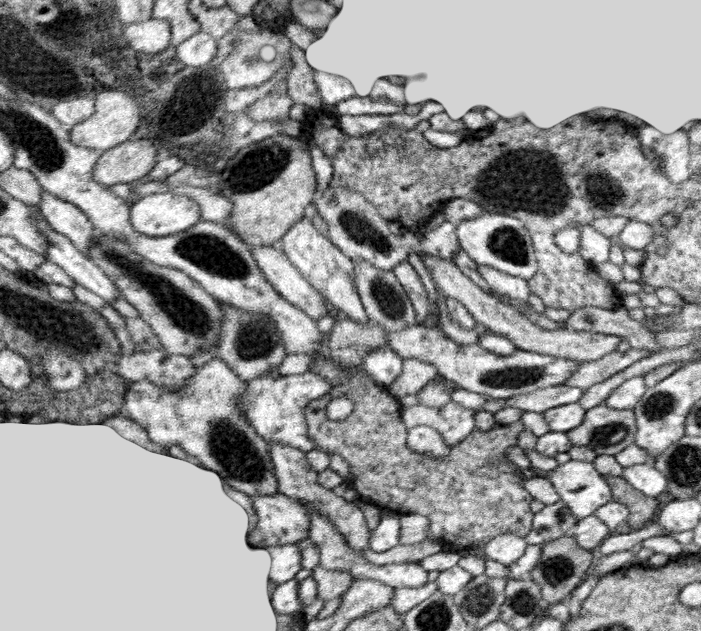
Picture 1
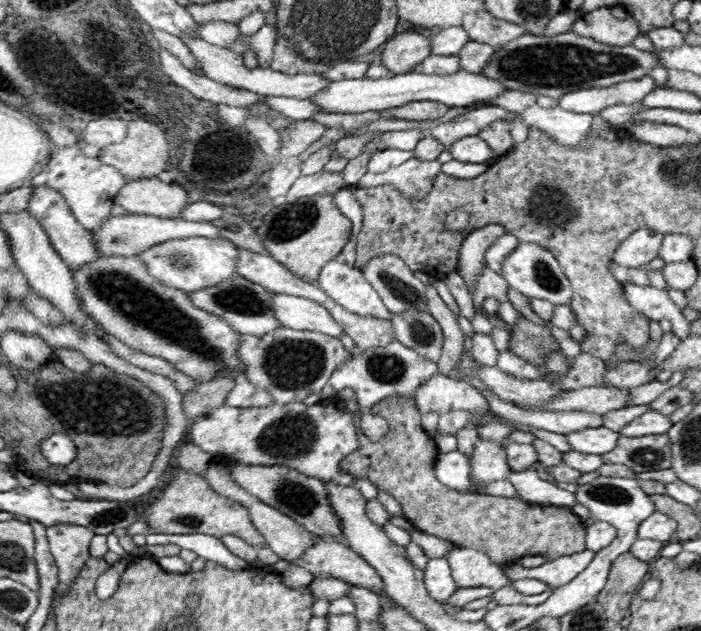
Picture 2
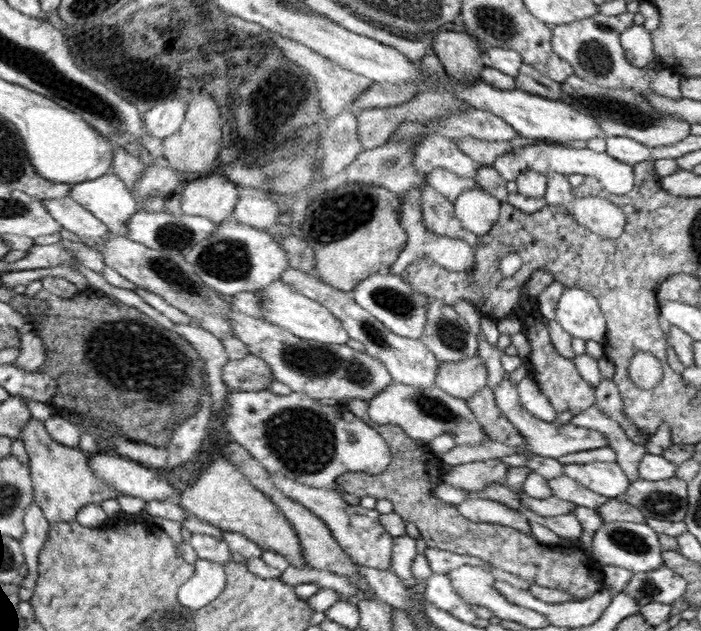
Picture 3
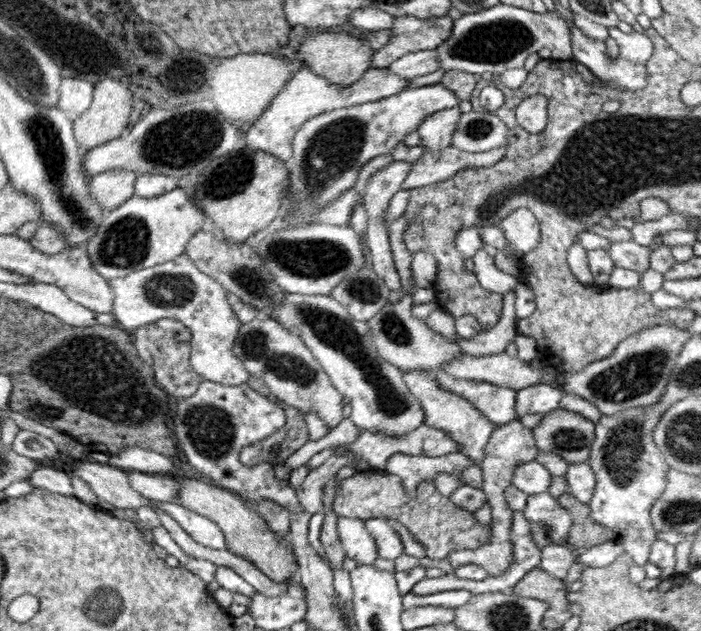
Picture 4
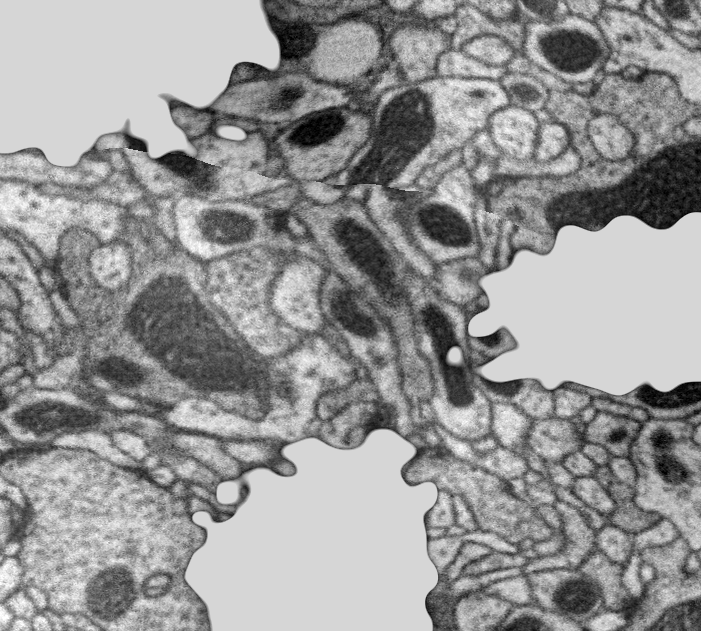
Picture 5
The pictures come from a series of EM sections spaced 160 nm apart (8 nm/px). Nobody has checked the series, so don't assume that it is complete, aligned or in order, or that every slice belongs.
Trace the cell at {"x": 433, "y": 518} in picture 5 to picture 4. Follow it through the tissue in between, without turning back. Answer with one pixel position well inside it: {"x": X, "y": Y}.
{"x": 389, "y": 546}

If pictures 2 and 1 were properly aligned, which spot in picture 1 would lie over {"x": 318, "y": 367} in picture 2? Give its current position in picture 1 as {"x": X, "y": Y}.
{"x": 277, "y": 338}

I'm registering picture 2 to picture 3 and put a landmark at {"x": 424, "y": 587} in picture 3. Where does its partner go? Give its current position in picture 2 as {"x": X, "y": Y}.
{"x": 422, "y": 585}

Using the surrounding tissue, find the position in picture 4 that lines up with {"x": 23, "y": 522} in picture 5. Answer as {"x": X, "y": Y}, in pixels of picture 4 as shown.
{"x": 0, "y": 582}

